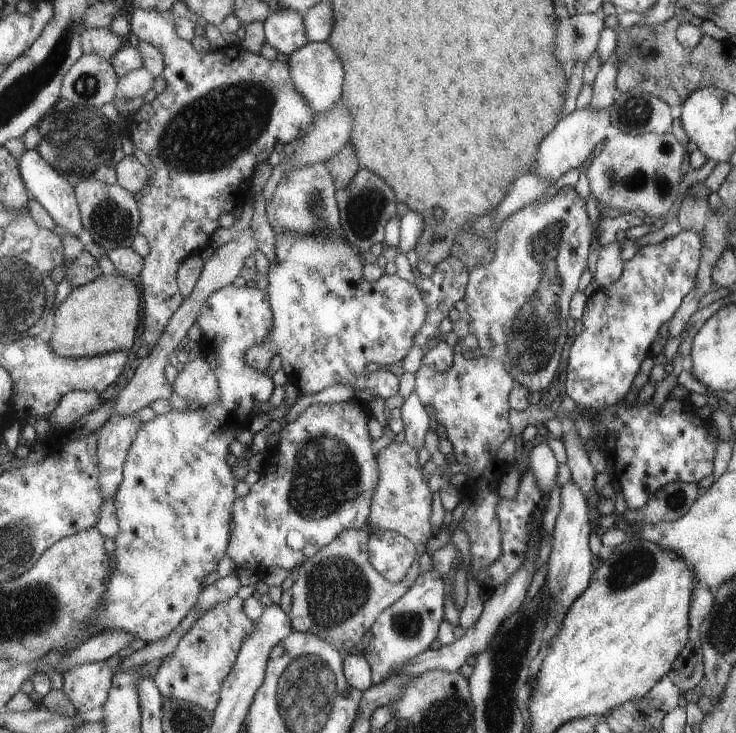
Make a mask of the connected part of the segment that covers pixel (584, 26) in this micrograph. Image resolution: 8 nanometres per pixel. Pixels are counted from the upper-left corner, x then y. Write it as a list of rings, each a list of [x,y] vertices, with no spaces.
[[[602,13],[563,15],[560,18],[556,58],[572,72],[576,62],[588,62],[598,50],[600,33],[606,28]]]

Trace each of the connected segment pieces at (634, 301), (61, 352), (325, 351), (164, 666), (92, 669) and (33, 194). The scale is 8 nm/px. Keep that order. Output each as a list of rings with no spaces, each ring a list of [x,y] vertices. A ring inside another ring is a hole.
[[[682,230],[678,236],[668,238],[660,244],[650,244],[638,248],[632,260],[624,262],[624,272],[614,284],[599,288],[586,302],[582,314],[584,330],[576,336],[570,358],[566,395],[578,407],[594,412],[625,401],[642,362],[651,354],[652,345],[660,336],[662,324],[672,319],[680,308],[682,300],[698,285],[699,266],[703,258],[703,238],[694,231]]]
[[[101,274],[87,285],[76,286],[54,312],[47,343],[60,357],[96,357],[134,346],[140,326],[140,290],[124,275]]]
[[[280,236],[280,240],[276,240],[276,262],[272,262],[270,266],[270,273],[268,276],[268,297],[271,303],[272,311],[274,312],[274,332],[272,332],[272,338],[268,342],[262,342],[258,346],[253,346],[248,348],[244,352],[244,362],[247,366],[250,366],[252,370],[259,371],[260,374],[267,373],[269,364],[278,354],[282,359],[282,369],[288,377],[288,381],[293,383],[299,388],[299,391],[303,395],[314,395],[325,388],[334,386],[336,384],[344,384],[344,386],[350,386],[350,388],[369,390],[368,384],[360,382],[358,376],[362,374],[362,368],[364,364],[368,362],[376,363],[379,365],[393,365],[401,360],[403,360],[409,353],[412,346],[415,344],[416,334],[420,332],[427,322],[428,313],[427,304],[424,303],[423,294],[415,284],[400,278],[398,274],[382,274],[376,282],[370,282],[364,278],[362,274],[362,257],[358,254],[358,249],[354,248],[352,245],[348,246],[348,241],[342,237],[330,236],[328,238],[292,238],[289,236]]]
[[[233,597],[228,602],[216,604],[180,638],[173,654],[162,659],[154,674],[156,686],[163,698],[174,698],[198,704],[209,712],[218,709],[223,684],[237,660],[242,642],[255,630],[255,622],[243,610],[243,601]]]
[[[86,662],[66,670],[63,676],[63,692],[78,714],[83,716],[88,711],[102,708],[107,704],[108,690],[111,690],[112,670],[106,666],[106,662]]]
[[[41,143],[36,149],[27,149],[19,159],[19,170],[22,172],[24,183],[27,184],[27,190],[30,192],[30,198],[38,200],[54,221],[56,225],[62,226],[67,230],[68,235],[78,237],[82,232],[82,215],[78,212],[78,204],[76,204],[76,196],[74,196],[74,188],[68,184],[70,180],[64,179],[64,174],[60,176],[36,150],[40,150],[40,154],[44,154],[44,158],[48,158],[48,162],[52,162],[52,166],[56,164],[56,156],[52,152],[51,144]]]

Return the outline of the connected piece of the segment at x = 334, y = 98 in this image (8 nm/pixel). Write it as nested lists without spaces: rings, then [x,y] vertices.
[[[310,40],[308,45],[296,50],[286,58],[286,61],[296,90],[311,103],[318,115],[324,114],[324,110],[332,110],[332,106],[336,106],[336,102],[340,102],[340,98],[343,98],[344,68],[334,48],[327,41]]]

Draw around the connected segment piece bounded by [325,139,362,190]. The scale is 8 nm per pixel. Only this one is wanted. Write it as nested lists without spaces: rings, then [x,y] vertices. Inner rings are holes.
[[[350,139],[348,142],[344,142],[344,146],[336,154],[326,158],[325,163],[331,170],[338,190],[346,188],[354,181],[358,170],[362,169],[358,166],[358,162],[359,158],[356,158],[356,152],[354,152],[354,143]]]

